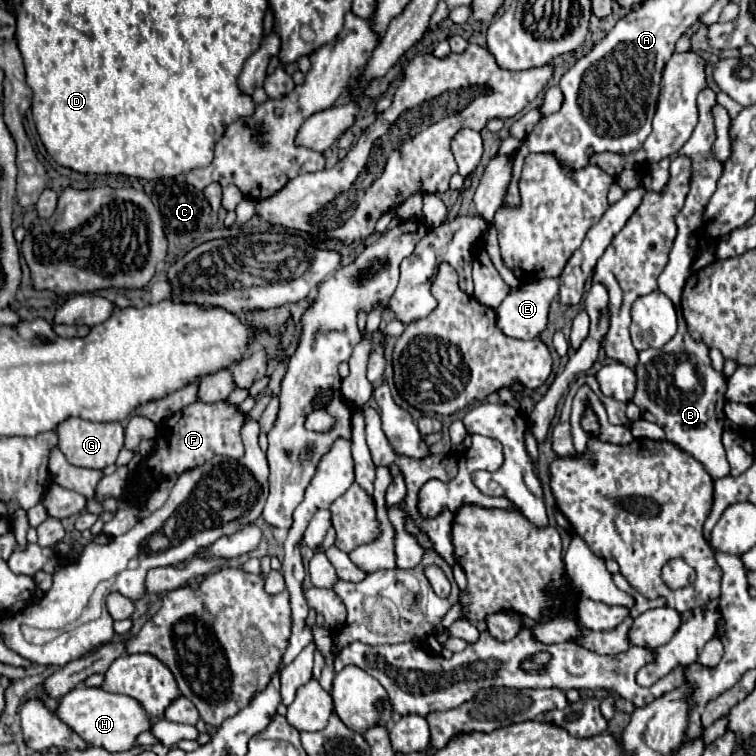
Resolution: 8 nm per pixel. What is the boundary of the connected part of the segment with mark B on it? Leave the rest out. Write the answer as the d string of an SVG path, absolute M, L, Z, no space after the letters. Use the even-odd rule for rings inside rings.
M678 315L678 333L660 349L646 349L640 353L636 365L638 385L634 403L642 411L642 419L660 425L666 433L666 441L674 443L688 455L692 455L698 463L704 465L712 479L726 477L730 473L726 453L722 447L722 431L724 431L724 413L722 407L726 403L726 379L722 373L716 373L708 359L708 347L704 343L694 341L688 335L686 321ZM688 363L696 375L698 389L680 389L676 387L676 367Z

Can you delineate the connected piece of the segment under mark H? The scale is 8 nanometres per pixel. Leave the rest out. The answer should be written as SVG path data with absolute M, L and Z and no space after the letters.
M86 685L74 687L60 699L58 709L54 713L68 727L72 727L88 745L102 747L112 753L136 747L136 737L150 729L150 719L146 717L142 705L136 699L128 695L108 693L100 687L86 687Z

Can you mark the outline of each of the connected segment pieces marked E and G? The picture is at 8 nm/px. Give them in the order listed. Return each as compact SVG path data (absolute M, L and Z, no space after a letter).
M540 279L512 291L496 309L496 315L498 315L496 323L502 329L502 333L514 339L536 339L546 329L548 309L552 299L558 295L558 287L560 287L558 279Z
M70 417L62 421L56 427L56 435L58 435L58 449L66 455L68 463L88 469L104 469L108 465L114 465L124 445L124 429L120 423L92 423L80 417Z

